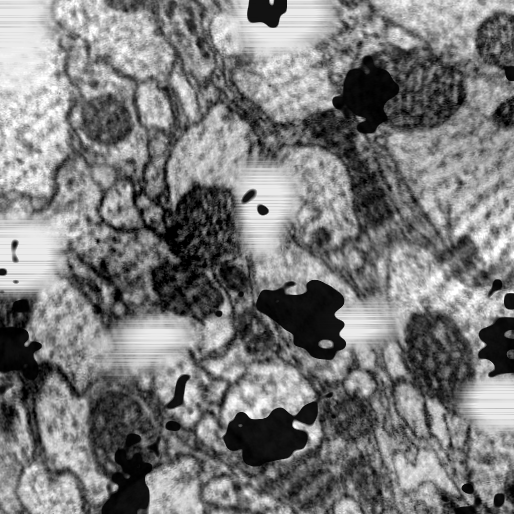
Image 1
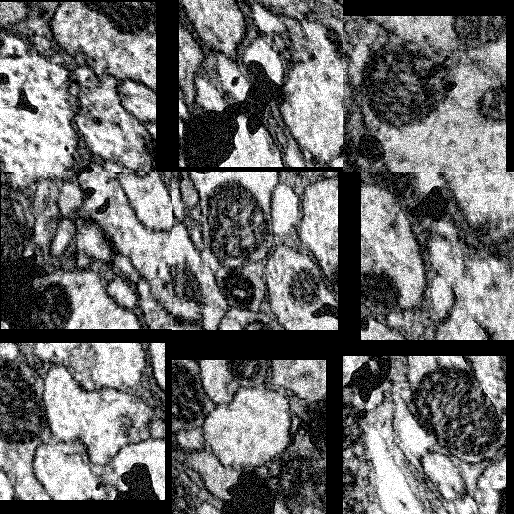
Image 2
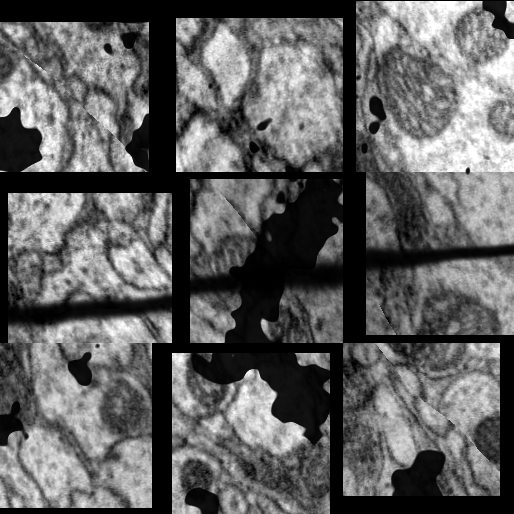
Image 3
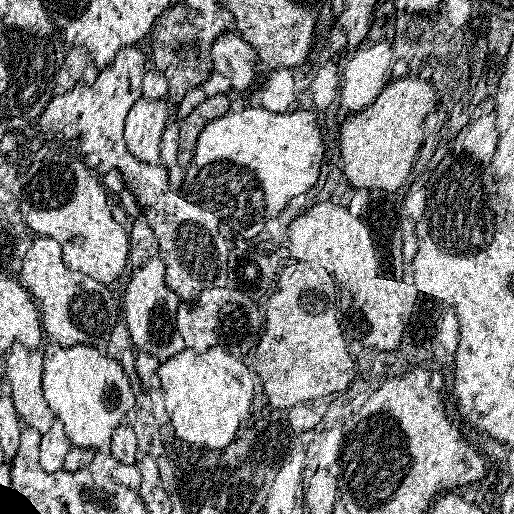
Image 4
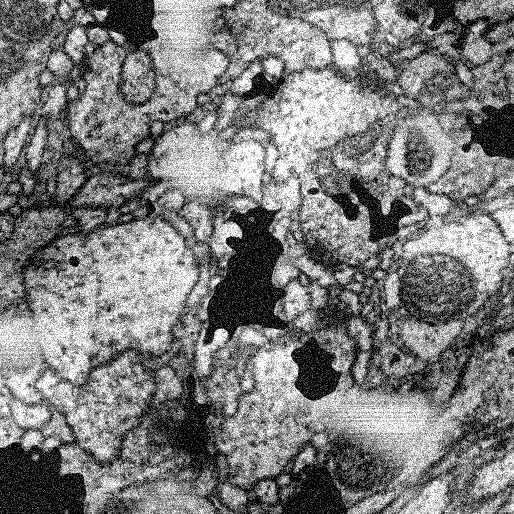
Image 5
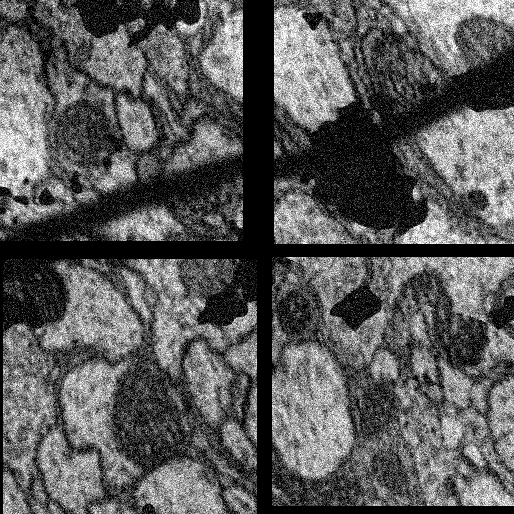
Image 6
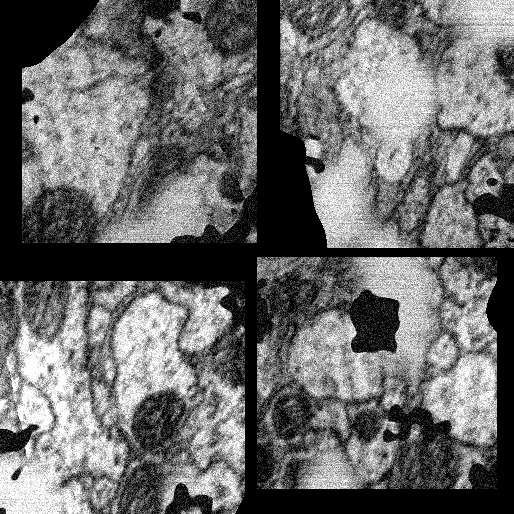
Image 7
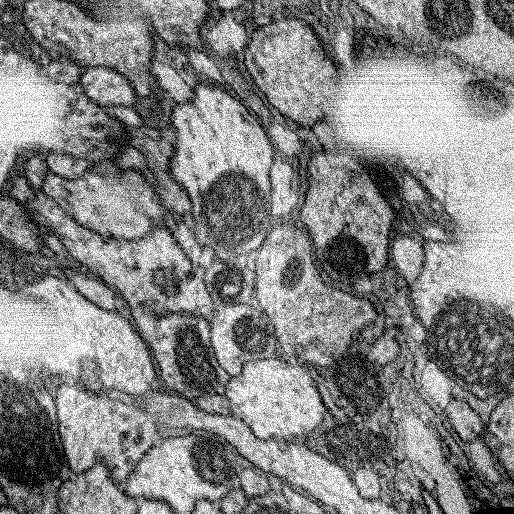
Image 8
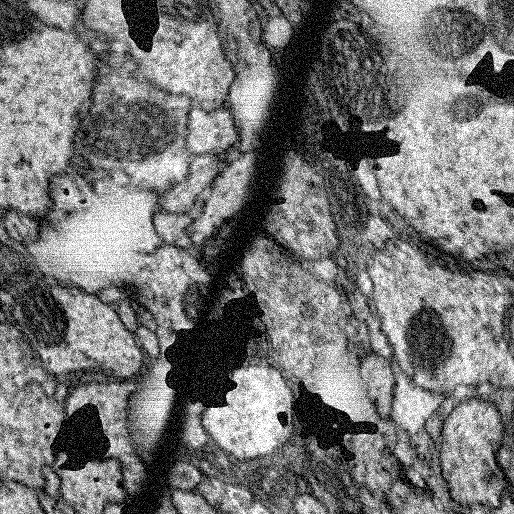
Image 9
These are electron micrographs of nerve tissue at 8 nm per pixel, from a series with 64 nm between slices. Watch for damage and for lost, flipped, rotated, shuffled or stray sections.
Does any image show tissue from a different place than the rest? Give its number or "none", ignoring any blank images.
5

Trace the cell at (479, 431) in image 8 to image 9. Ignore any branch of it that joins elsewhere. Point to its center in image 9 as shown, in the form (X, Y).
(380, 382)

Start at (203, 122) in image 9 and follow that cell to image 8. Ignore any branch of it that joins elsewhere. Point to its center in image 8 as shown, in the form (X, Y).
(110, 89)

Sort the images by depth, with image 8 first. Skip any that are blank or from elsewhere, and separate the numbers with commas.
8, 2, 3, 4, 7, 1, 6, 9

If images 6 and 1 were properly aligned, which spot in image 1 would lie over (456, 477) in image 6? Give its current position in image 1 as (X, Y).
(431, 506)

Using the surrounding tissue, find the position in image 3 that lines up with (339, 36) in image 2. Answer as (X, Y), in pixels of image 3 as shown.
(336, 61)

